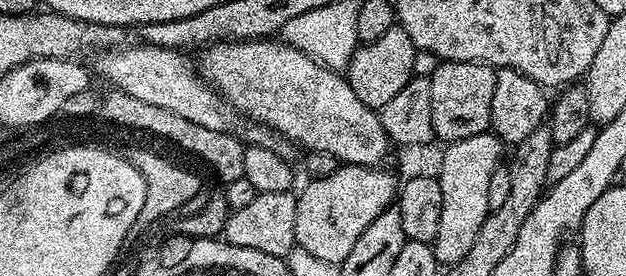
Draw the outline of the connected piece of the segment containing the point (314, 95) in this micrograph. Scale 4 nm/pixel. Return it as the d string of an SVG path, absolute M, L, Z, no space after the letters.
M278 38L260 40L227 40L201 49L196 67L203 80L222 95L235 113L250 116L253 123L263 124L273 132L291 140L306 152L332 154L342 164L363 164L369 168L381 165L382 159L392 149L392 142L380 122L375 109L364 106L345 75L335 69L324 68L313 56L304 54L299 48Z

